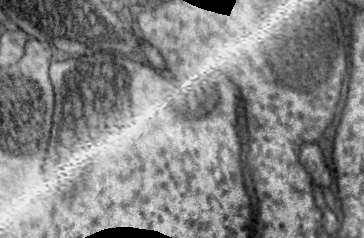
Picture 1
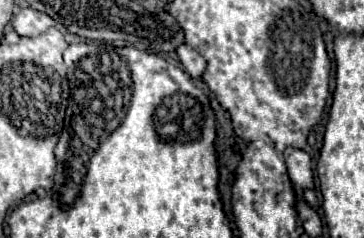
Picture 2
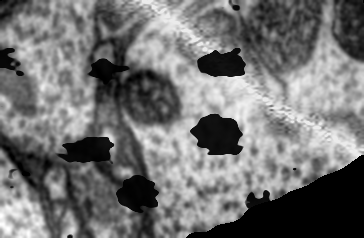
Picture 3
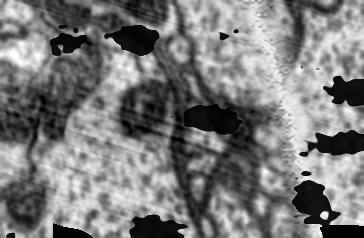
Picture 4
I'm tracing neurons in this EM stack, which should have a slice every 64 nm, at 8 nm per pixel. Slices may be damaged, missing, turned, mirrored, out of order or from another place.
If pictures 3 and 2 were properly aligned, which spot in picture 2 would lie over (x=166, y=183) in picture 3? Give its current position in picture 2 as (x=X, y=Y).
(x=196, y=208)

